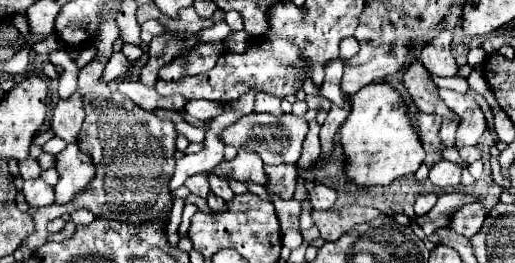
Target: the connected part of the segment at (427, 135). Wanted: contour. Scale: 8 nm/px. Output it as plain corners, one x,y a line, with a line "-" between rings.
412,113
410,121
412,121
414,129
418,131
422,145
426,149
426,163
434,165
436,161
442,159
436,149
444,149
444,145
440,143
440,137
438,137
442,117
440,115
428,115
428,113

